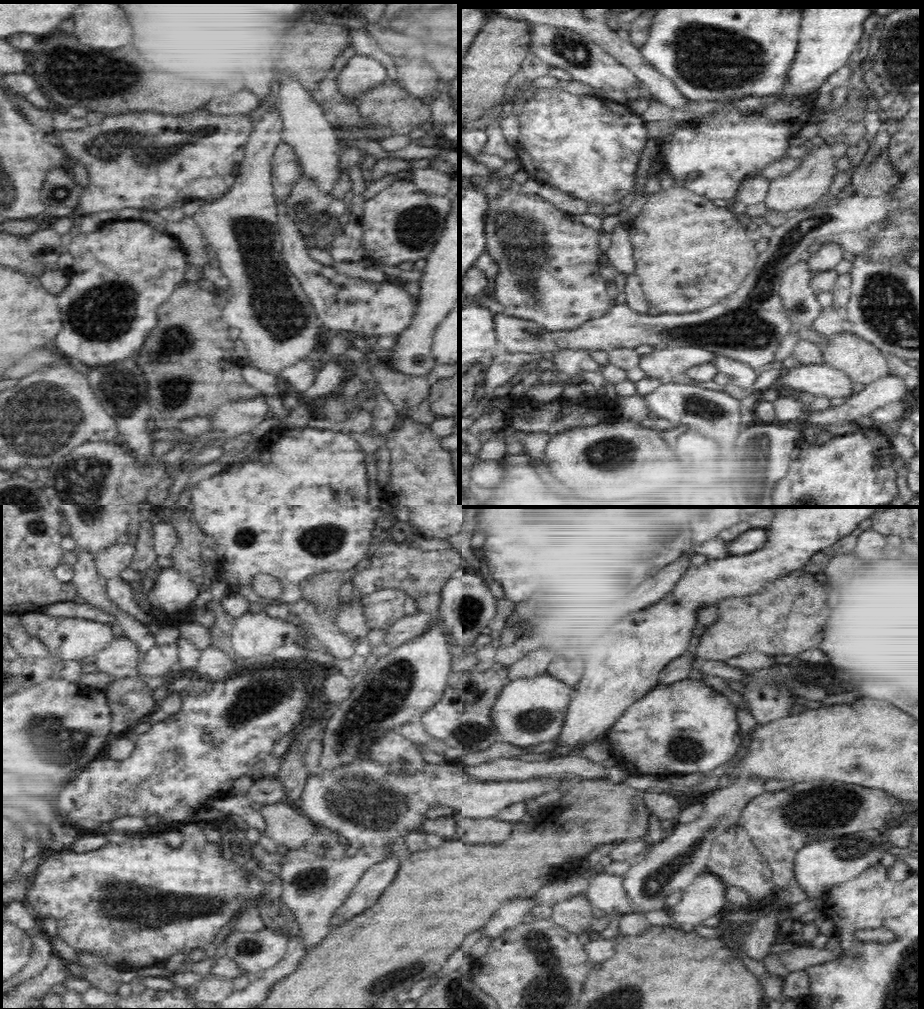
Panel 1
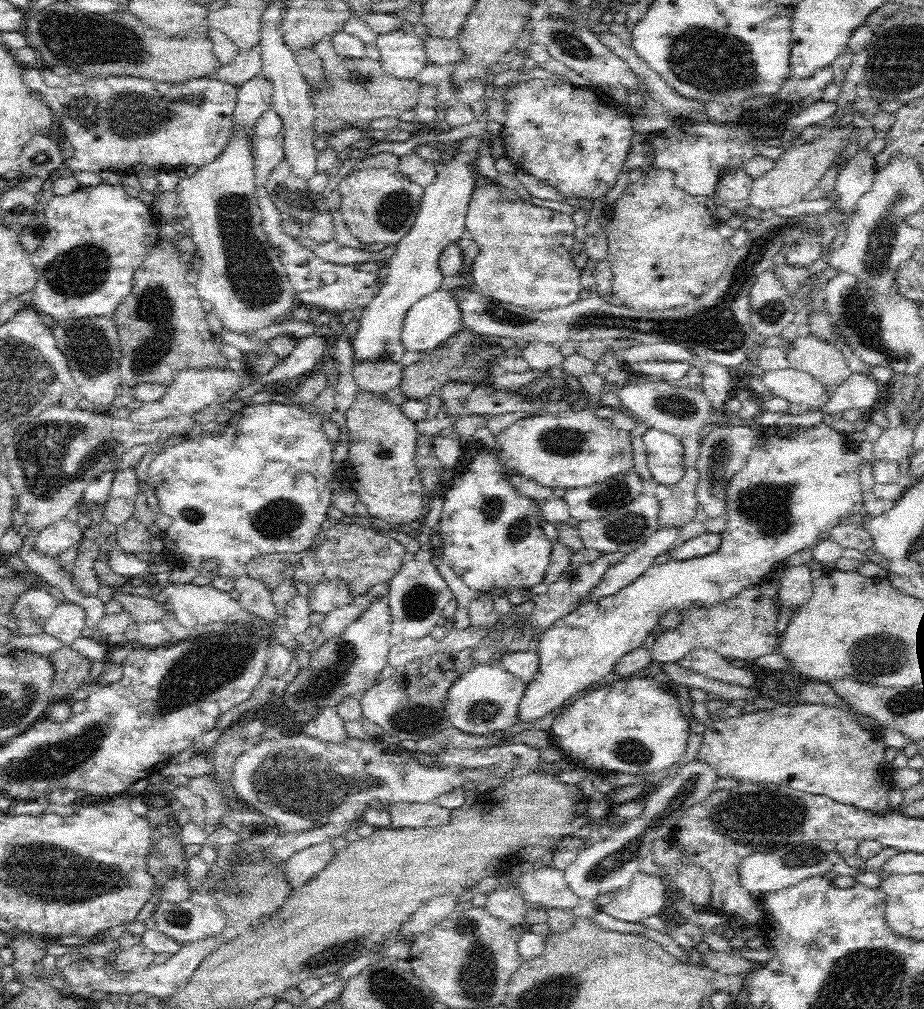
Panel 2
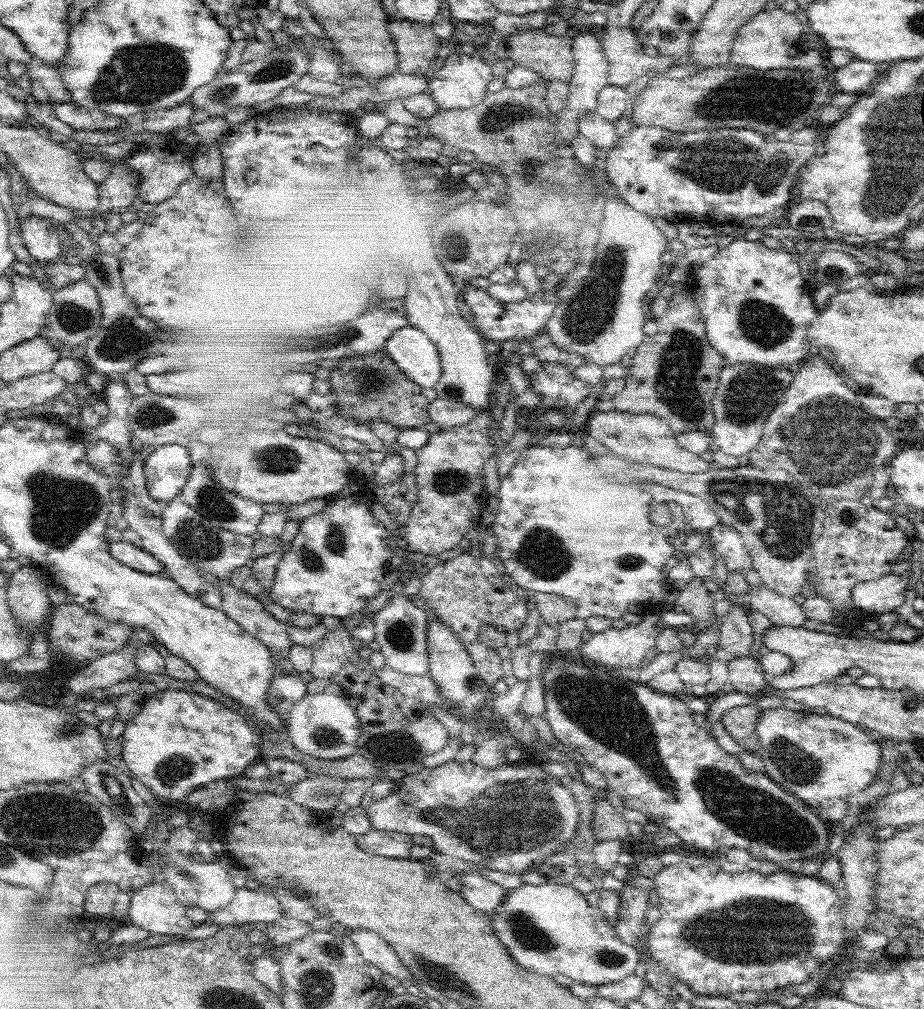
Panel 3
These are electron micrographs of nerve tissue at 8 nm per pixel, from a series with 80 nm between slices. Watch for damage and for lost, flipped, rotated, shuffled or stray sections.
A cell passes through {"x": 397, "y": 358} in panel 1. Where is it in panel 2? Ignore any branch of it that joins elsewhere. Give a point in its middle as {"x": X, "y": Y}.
{"x": 414, "y": 270}

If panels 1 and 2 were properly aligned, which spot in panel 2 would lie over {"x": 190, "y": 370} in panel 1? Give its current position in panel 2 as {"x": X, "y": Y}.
{"x": 159, "y": 338}

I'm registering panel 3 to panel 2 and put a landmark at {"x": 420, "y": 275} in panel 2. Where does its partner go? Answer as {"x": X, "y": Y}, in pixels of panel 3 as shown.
{"x": 423, "y": 305}

